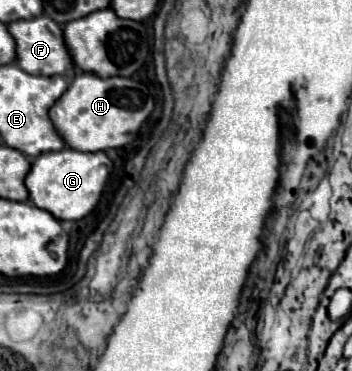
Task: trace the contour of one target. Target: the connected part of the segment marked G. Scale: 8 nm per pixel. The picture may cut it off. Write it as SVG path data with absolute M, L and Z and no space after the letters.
M63 148L59 152L43 152L31 162L31 170L25 176L25 186L29 190L29 200L51 212L57 220L81 220L99 202L103 186L109 178L111 160L105 152L79 152L73 148Z

